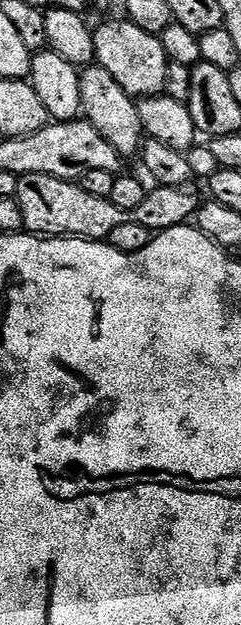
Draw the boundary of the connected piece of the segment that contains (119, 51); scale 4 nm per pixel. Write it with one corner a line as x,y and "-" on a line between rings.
121,19
108,21
105,25
97,24
92,38
96,48
95,64
110,71
122,91
126,91
133,99
159,97
164,93
170,62
157,34
142,31
142,27
133,21

